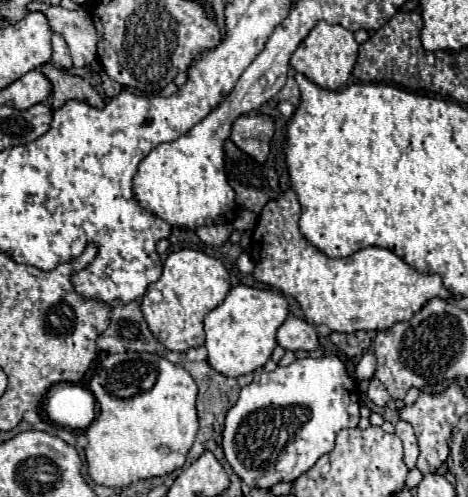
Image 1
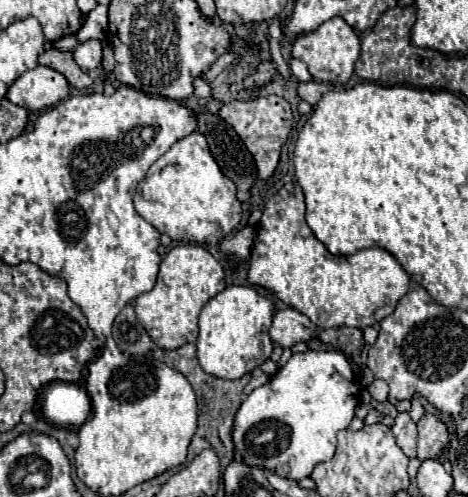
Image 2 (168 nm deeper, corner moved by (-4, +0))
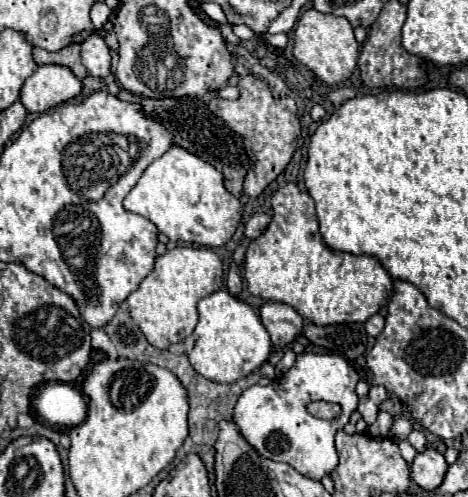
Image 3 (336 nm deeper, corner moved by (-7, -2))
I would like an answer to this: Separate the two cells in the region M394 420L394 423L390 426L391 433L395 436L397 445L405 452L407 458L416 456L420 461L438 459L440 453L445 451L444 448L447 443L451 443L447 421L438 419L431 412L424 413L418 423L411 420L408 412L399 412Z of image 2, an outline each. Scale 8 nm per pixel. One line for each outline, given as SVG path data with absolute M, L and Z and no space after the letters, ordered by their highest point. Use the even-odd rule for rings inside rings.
M399 412L394 420L390 429L395 436L397 445L405 452L407 458L415 457L418 435L416 423L411 420L408 412Z
M427 412L423 414L416 426L418 432L416 457L420 461L438 459L440 453L445 451L447 443L451 443L447 421L440 420L436 415Z

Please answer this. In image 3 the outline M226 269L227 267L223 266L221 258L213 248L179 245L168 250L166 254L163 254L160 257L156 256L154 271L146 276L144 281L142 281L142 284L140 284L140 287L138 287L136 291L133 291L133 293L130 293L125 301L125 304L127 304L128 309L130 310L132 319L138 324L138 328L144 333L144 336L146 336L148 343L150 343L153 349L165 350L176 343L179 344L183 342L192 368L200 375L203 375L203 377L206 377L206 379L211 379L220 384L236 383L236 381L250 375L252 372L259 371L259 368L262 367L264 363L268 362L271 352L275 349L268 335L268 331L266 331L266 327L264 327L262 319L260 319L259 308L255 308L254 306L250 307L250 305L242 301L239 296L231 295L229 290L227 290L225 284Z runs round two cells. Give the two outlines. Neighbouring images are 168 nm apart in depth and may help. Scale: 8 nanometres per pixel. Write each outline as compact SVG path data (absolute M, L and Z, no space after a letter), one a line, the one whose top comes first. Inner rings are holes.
M179 245L160 257L156 256L154 271L146 276L140 287L130 293L125 301L132 319L138 324L138 328L144 333L153 349L168 349L176 343L182 343L189 335L192 335L199 320L198 303L207 295L226 288L226 269L217 252L209 247Z
M224 288L201 299L197 308L198 324L192 335L183 341L190 364L197 373L216 383L236 383L259 371L268 362L275 348L262 324L258 307L250 307L239 296L231 295Z

